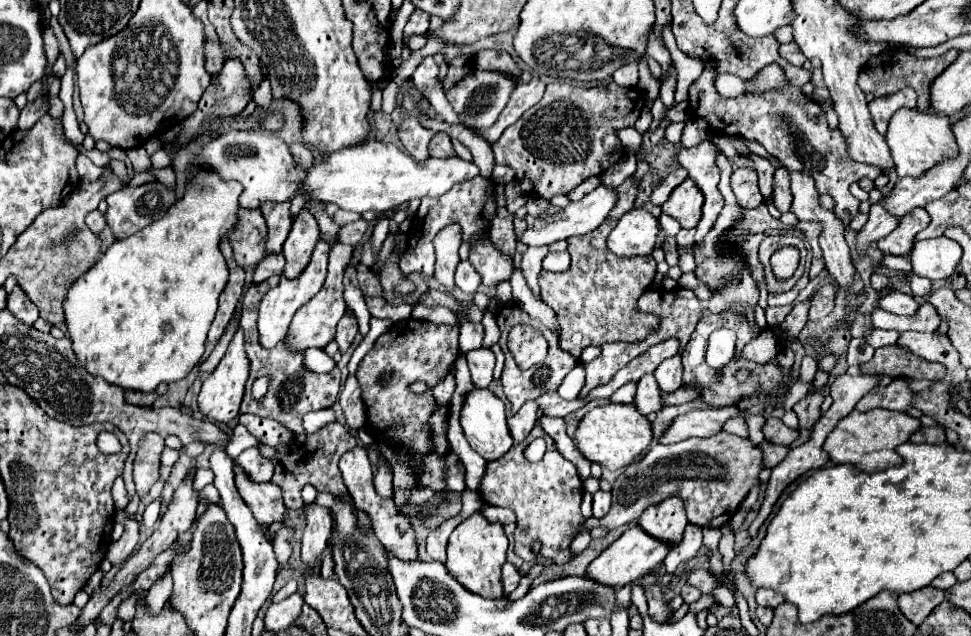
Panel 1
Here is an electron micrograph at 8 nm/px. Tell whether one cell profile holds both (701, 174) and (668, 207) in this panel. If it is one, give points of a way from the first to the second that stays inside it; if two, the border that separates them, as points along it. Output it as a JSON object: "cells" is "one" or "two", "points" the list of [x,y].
{"cells":"two","points":[[689,177],[697,184],[705,198],[704,205],[702,206],[702,217],[695,229]]}

